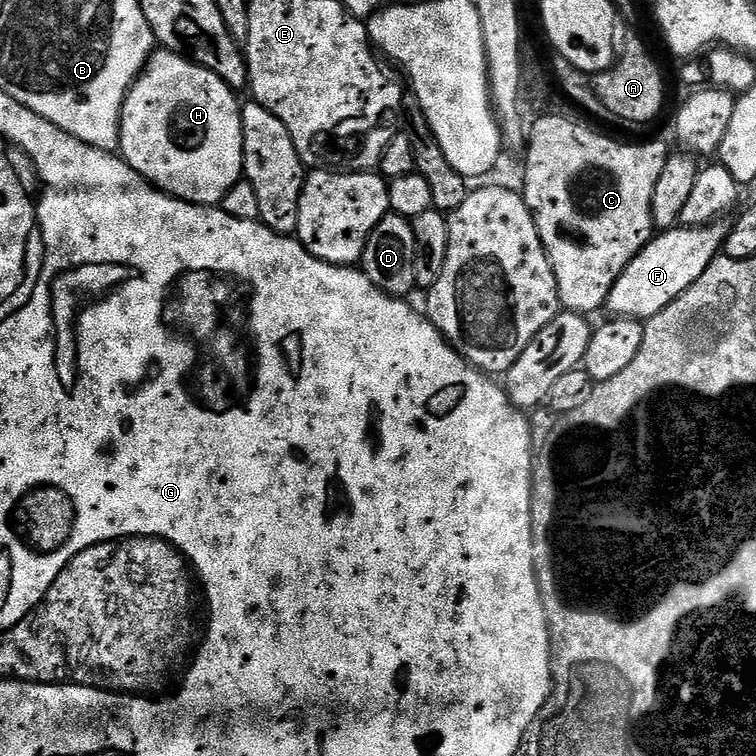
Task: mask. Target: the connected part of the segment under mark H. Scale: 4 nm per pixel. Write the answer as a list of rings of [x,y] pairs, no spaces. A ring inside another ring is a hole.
[[[167,50],[153,51],[144,64],[144,69],[137,76],[132,84],[131,90],[126,94],[124,105],[120,111],[120,146],[119,155],[129,164],[134,171],[150,184],[156,185],[161,192],[175,196],[178,200],[185,200],[191,204],[207,204],[209,206],[219,206],[222,198],[226,198],[226,193],[230,186],[234,186],[244,175],[244,139],[242,138],[242,118],[240,117],[241,101],[236,101],[237,93],[228,87],[218,74],[203,68],[201,64],[195,64],[192,60],[187,60],[184,56],[179,56],[177,52]]]

